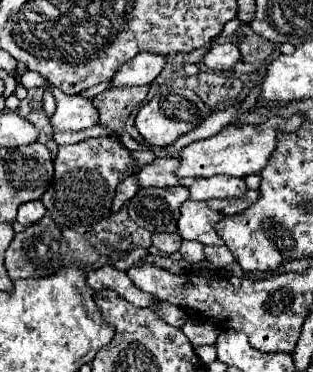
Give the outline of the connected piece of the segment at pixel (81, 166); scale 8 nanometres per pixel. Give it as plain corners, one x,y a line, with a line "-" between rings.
112,136
88,138
72,146
58,146
58,154
54,160
54,180
42,196
42,202
60,226
92,226
110,216
110,206
118,182
130,176
130,172
136,172
138,168
152,163
155,158
152,152
132,152
124,148

